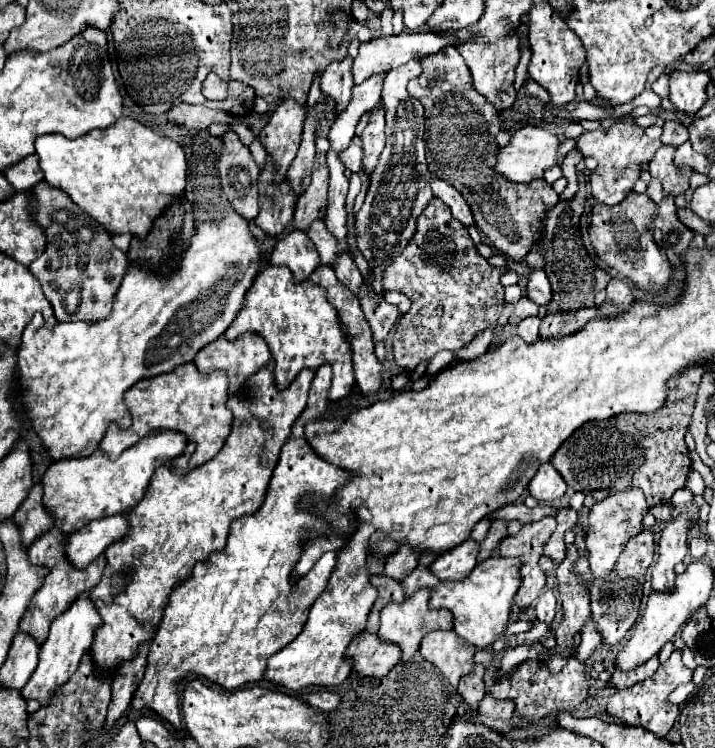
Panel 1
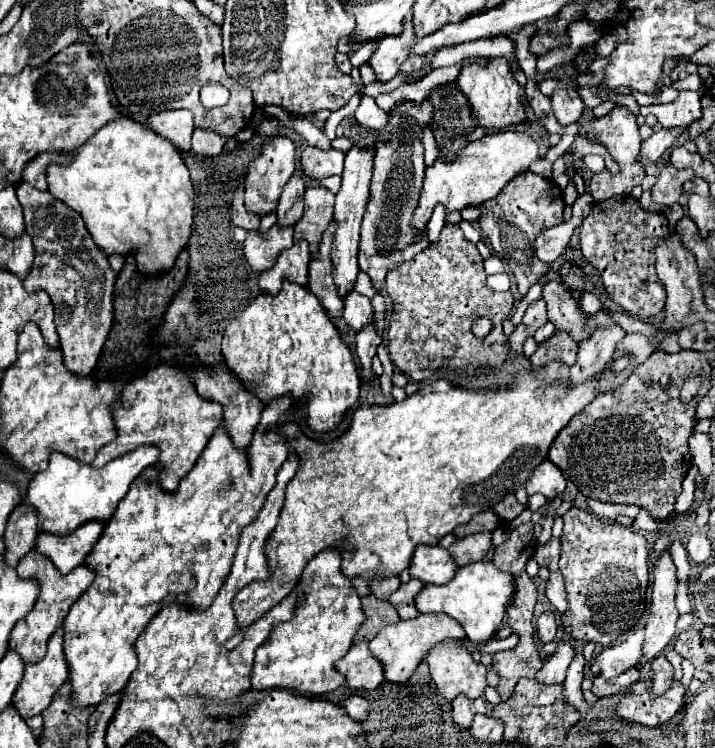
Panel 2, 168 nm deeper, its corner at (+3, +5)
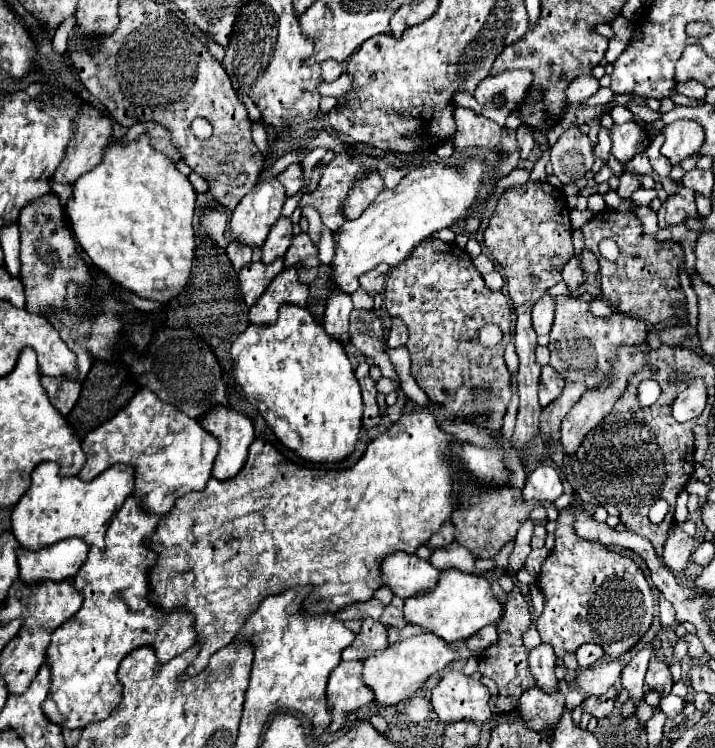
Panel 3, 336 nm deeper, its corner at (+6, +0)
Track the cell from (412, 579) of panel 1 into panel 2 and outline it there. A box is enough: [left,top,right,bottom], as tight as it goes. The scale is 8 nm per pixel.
[389,578,423,618]

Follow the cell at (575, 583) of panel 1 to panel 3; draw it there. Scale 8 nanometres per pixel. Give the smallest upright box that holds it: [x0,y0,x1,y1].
[518,687,564,731]

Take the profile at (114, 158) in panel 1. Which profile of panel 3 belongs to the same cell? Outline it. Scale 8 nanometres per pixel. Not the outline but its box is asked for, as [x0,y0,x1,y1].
[66,135,196,303]

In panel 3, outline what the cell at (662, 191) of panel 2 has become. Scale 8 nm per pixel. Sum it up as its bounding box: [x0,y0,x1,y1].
[658,187,698,229]

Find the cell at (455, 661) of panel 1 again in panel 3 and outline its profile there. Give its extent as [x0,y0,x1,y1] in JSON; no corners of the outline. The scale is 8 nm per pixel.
[432,669,492,725]

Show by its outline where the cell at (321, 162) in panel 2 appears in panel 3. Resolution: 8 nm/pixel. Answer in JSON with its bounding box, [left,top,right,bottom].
[278,163,302,197]

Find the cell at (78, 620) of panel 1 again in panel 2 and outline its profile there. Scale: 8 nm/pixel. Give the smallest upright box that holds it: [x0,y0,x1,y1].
[13,628,69,718]

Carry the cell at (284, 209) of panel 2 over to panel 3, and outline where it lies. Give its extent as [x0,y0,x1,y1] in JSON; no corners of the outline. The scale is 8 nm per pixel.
[262,219,292,263]

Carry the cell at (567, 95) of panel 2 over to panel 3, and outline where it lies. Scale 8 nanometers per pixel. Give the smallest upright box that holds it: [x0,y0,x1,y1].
[552,127,594,183]

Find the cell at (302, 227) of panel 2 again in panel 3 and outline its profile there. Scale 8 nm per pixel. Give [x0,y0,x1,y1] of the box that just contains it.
[284,233,320,285]

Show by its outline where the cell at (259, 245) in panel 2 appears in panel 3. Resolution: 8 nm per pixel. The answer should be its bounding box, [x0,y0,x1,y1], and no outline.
[238,259,284,307]

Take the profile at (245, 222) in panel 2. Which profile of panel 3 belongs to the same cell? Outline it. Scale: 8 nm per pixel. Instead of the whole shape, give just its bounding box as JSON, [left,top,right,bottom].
[226,243,252,273]

